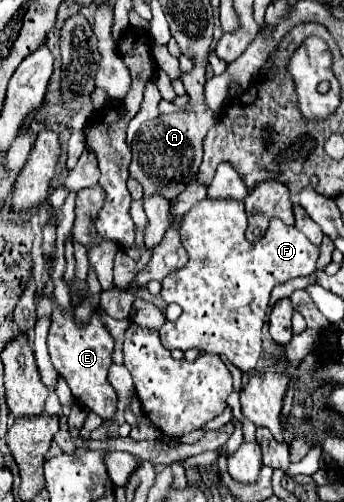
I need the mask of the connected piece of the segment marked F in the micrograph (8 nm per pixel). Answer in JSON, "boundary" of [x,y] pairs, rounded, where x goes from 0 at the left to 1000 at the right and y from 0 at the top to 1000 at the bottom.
{"boundary":[[[590,394],[578,398],[532,438],[520,442],[520,474],[532,494],[544,498],[544,526],[468,558],[468,594],[485,604],[515,604],[532,622],[509,641],[480,641],[462,653],[468,685],[485,697],[549,697],[573,693],[578,701],[637,705],[660,713],[677,729],[706,741],[730,741],[747,729],[759,709],[759,653],[782,606],[782,586],[805,566],[823,566],[863,550],[898,550],[916,538],[922,494],[858,454],[823,446],[811,434],[788,434],[782,454],[747,482],[724,482],[712,474],[721,450],[712,410],[683,394]]]}

